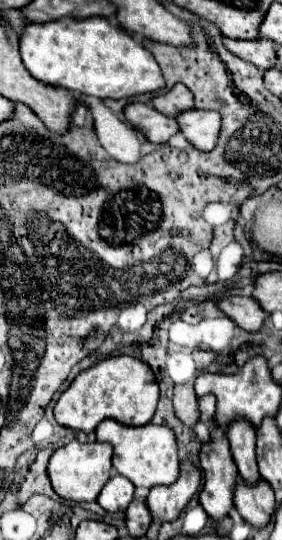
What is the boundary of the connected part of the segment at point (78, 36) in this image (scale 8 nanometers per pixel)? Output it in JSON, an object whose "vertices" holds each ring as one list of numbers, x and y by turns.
{"vertices":[[64,16,50,22,40,22,40,28,36,28,36,24,28,24,20,34,20,56,30,74,40,82,102,100,156,92,164,86,160,66,152,58,152,52,134,38,128,38,126,30,100,16]]}

